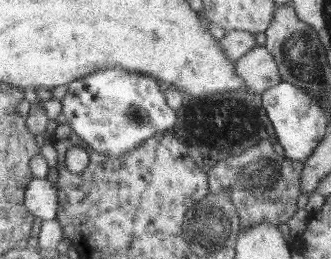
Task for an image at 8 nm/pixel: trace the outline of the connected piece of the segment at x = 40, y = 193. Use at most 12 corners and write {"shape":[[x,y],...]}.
{"shape":[[34,179],[25,205],[42,220],[58,218],[58,190],[48,179]]}

